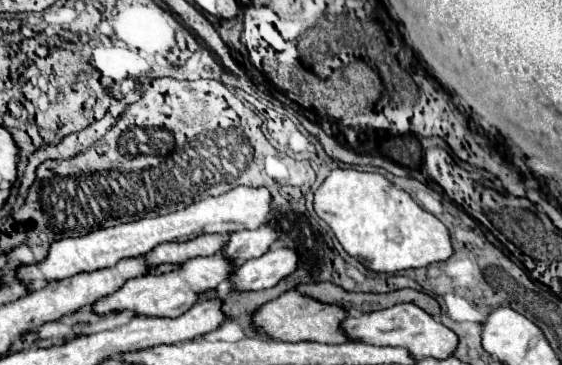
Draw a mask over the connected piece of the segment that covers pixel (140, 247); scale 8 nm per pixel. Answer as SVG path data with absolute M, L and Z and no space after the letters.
M236 187L224 195L218 197L208 197L204 201L192 203L190 207L162 215L162 217L152 217L152 219L140 219L134 223L118 225L118 227L108 227L108 229L98 229L92 231L84 237L76 239L62 239L52 243L50 255L42 263L32 263L22 269L18 269L18 277L24 285L34 283L34 281L60 281L66 277L72 277L82 271L94 271L94 269L104 269L104 267L114 267L120 259L126 257L140 257L148 253L152 247L158 243L184 243L190 241L202 233L234 233L242 229L256 229L268 223L268 215L272 211L272 193L266 187Z

